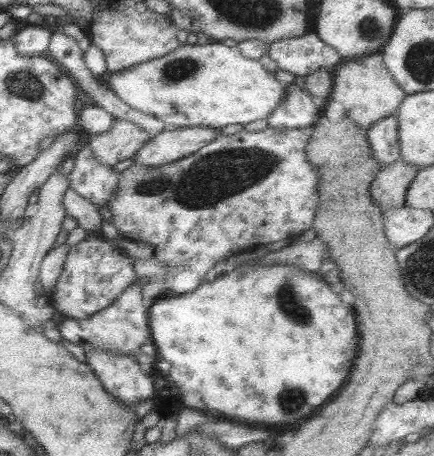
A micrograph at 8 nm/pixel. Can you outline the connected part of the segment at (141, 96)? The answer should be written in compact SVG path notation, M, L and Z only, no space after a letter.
M219 42L179 45L165 56L113 72L109 77L108 89L128 107L164 122L168 128L206 126L220 129L233 124L244 126L255 120L265 120L286 95L286 85L279 83L274 73L267 72L258 60L241 56L236 46L229 47Z

